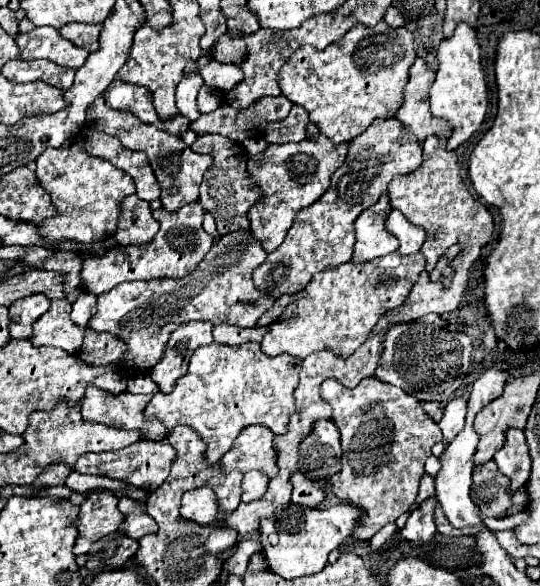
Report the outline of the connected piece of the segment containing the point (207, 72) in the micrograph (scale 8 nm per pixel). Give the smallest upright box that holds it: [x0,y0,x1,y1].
[199,57,243,89]

